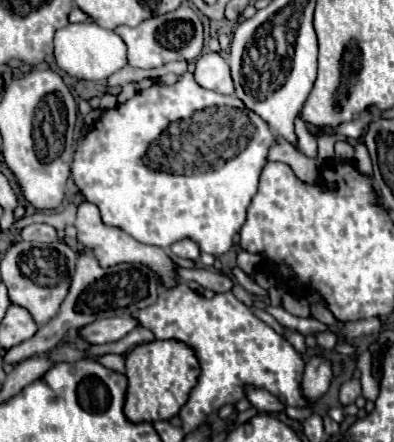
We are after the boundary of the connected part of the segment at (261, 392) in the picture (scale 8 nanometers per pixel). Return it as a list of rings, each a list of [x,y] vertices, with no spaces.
[[[248,387],[246,389],[246,395],[248,395],[248,401],[260,409],[260,411],[266,411],[266,413],[282,413],[284,411],[284,405],[274,397],[270,395],[266,389],[256,389],[256,387]]]

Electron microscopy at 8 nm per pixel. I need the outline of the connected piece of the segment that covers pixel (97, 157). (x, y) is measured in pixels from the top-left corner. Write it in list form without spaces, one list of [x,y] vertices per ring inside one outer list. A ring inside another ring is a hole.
[[[184,71],[182,77],[174,85],[152,85],[148,89],[140,89],[130,101],[120,103],[114,109],[106,109],[102,117],[88,129],[88,133],[84,137],[78,137],[74,161],[72,161],[72,179],[76,187],[82,191],[84,199],[94,203],[100,209],[100,217],[106,225],[120,227],[136,241],[144,245],[158,245],[162,249],[168,249],[178,239],[190,237],[194,243],[198,243],[200,251],[206,251],[216,257],[216,255],[226,253],[234,245],[234,235],[240,231],[240,227],[246,221],[246,209],[258,191],[258,179],[260,179],[262,167],[268,161],[268,149],[272,143],[274,143],[274,135],[268,123],[262,121],[254,111],[246,109],[246,105],[240,99],[232,99],[228,95],[220,95],[216,91],[204,89],[194,81],[194,75],[190,71]]]

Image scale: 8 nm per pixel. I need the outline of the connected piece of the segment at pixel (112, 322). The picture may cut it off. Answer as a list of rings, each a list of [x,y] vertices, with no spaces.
[[[130,315],[114,319],[96,319],[94,323],[90,323],[90,327],[78,329],[78,335],[88,343],[110,343],[126,337],[136,325],[138,321]]]

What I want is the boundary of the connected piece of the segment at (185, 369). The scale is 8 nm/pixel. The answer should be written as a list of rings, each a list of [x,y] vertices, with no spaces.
[[[150,341],[136,345],[126,355],[126,377],[128,377],[128,393],[124,415],[132,423],[154,423],[162,419],[174,417],[180,407],[188,401],[192,387],[196,385],[200,375],[200,365],[192,347],[182,341]]]

